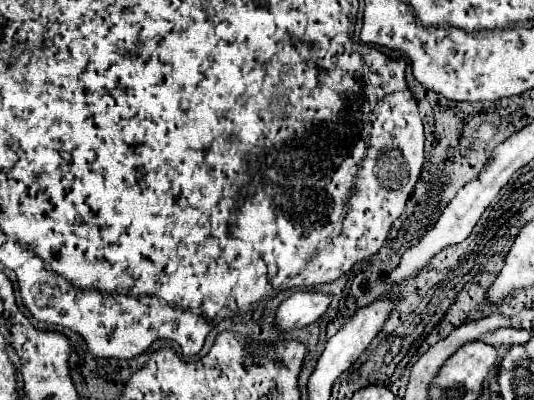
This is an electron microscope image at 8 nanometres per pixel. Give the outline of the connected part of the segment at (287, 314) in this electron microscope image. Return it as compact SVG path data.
M298 291L290 295L280 307L276 315L276 327L282 331L290 331L296 327L310 325L320 319L330 307L330 295L320 291Z

